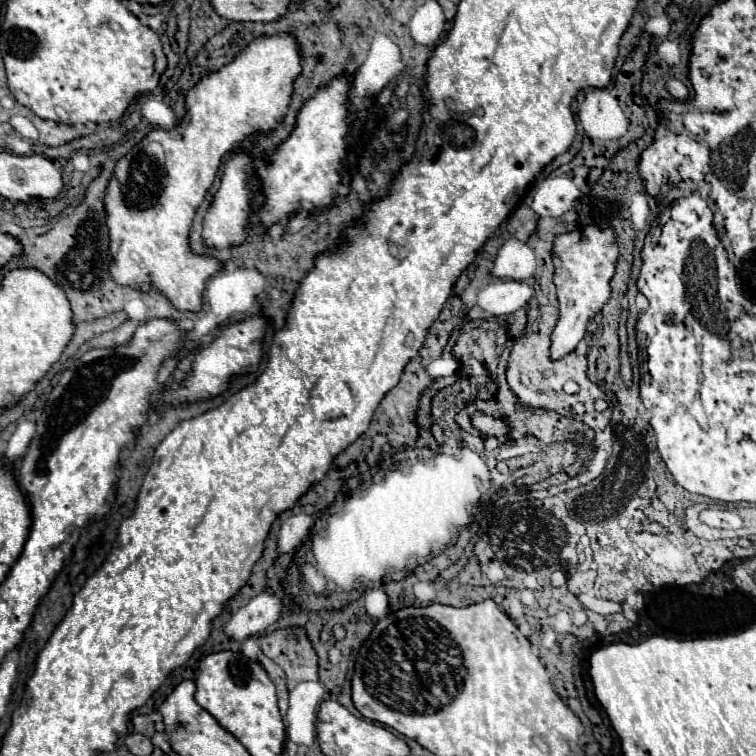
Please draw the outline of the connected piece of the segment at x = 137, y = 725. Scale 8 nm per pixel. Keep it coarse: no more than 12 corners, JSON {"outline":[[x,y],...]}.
{"outline":[[135,715],[133,729],[153,737],[155,727],[149,715]]}

